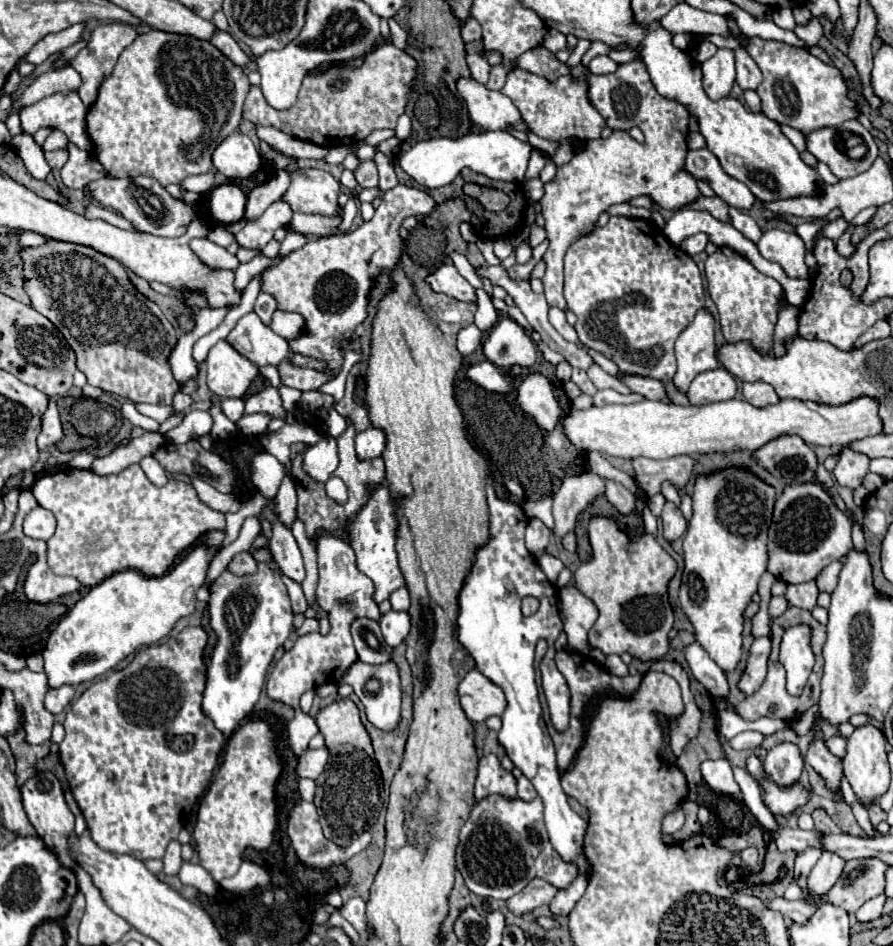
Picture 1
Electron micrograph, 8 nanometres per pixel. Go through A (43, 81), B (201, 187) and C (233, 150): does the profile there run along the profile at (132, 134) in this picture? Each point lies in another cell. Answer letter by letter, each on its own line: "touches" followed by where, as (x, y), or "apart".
A: apart
B: touches (195, 174)
C: touches (218, 144)

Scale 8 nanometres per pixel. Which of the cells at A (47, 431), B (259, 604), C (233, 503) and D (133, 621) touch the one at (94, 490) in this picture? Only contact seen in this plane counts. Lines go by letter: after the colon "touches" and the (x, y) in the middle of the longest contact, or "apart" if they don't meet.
A: apart
B: apart
C: touches (204, 502)
D: touches (136, 571)

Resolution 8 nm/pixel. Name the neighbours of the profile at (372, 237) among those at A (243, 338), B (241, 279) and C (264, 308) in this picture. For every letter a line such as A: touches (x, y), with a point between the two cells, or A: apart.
A: touches (311, 358)
B: touches (272, 265)
C: touches (272, 295)

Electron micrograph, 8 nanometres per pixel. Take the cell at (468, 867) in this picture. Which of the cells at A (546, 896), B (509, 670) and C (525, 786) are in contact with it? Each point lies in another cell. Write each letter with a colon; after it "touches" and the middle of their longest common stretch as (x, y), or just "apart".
A: touches (528, 883)
B: touches (550, 840)
C: touches (526, 801)

